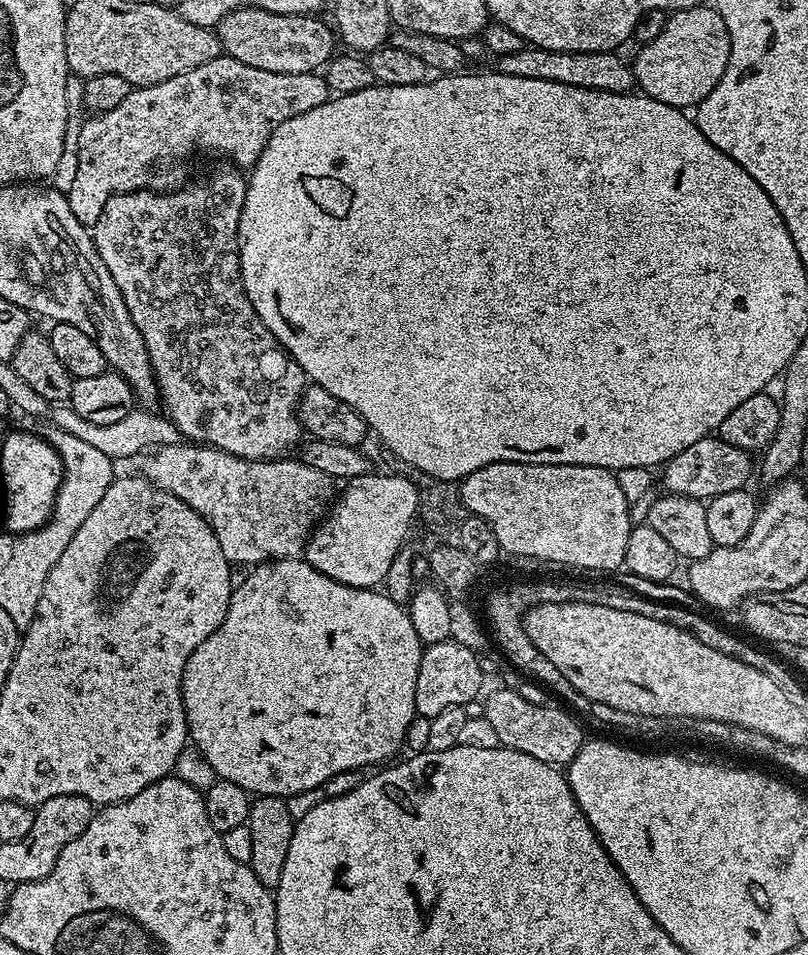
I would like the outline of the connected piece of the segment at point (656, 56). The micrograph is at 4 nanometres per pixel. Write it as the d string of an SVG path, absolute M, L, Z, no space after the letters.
M715 7L683 8L681 12L671 13L661 34L650 43L643 45L636 60L631 61L632 72L636 75L635 87L645 96L654 98L658 102L666 102L666 106L674 106L681 110L695 109L706 98L706 94L710 94L710 90L718 86L726 70L726 62L730 58L731 45L726 22L722 22Z

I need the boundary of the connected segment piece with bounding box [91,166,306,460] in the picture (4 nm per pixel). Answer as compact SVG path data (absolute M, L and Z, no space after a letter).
M232 166L227 167L221 172L214 173L205 184L189 182L171 194L145 190L123 192L117 196L111 196L106 202L104 213L100 215L98 222L91 229L92 241L96 244L102 262L106 262L106 270L110 270L110 278L114 278L126 302L126 310L130 310L130 318L134 318L134 326L138 326L138 334L142 334L146 342L146 350L150 354L150 362L156 375L156 384L160 388L162 408L163 404L165 408L163 411L180 432L181 437L185 441L203 444L209 448L221 448L222 451L234 454L238 458L278 460L285 454L291 453L288 451L292 447L295 449L301 443L302 429L298 409L300 396L306 387L306 377L304 371L298 366L298 362L294 362L285 348L274 338L274 334L266 330L262 318L258 318L244 289L238 250L238 222L242 218L242 202L246 202L248 181L243 171Z

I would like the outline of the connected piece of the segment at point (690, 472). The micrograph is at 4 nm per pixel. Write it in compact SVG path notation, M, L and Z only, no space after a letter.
M719 436L704 437L688 446L682 453L671 457L663 467L665 488L673 495L690 496L696 499L709 500L718 494L730 493L745 487L750 472L754 470L751 453L740 447L731 446Z

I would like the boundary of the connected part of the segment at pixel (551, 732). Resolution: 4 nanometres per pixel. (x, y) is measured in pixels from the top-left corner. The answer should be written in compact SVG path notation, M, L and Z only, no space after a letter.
M500 686L497 692L490 692L487 693L488 700L483 701L484 720L503 747L530 754L530 758L538 758L538 762L557 766L572 763L578 750L584 745L586 733L580 729L581 721L571 711L563 707L550 708L547 703L528 702L515 687Z

